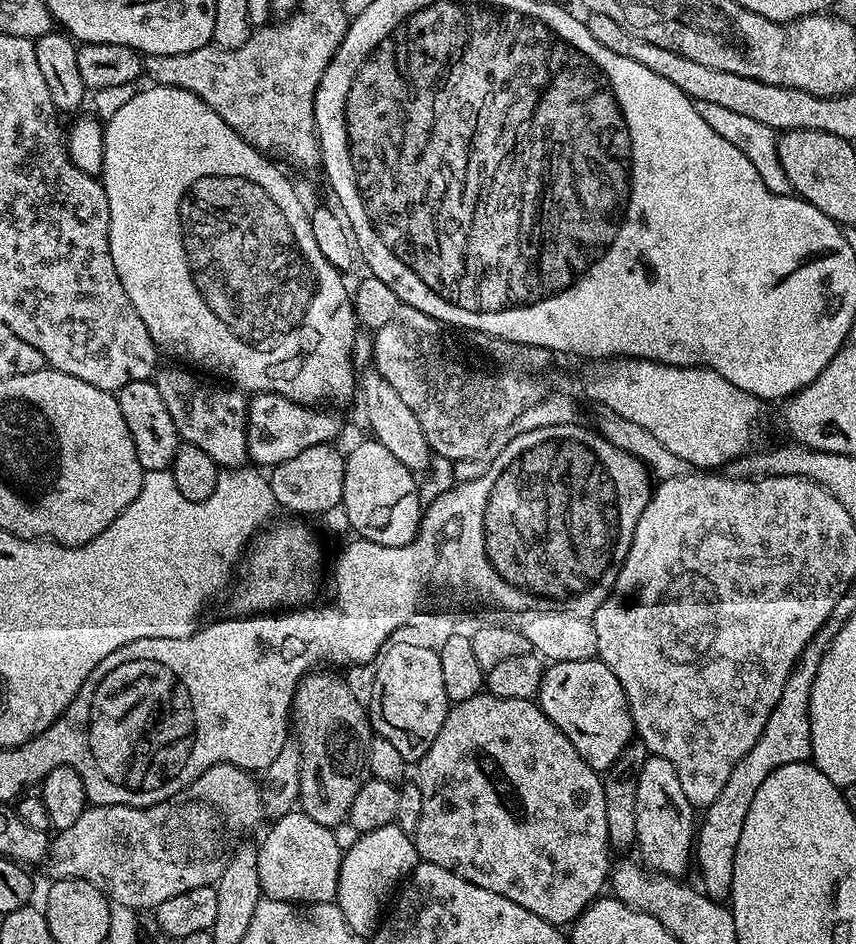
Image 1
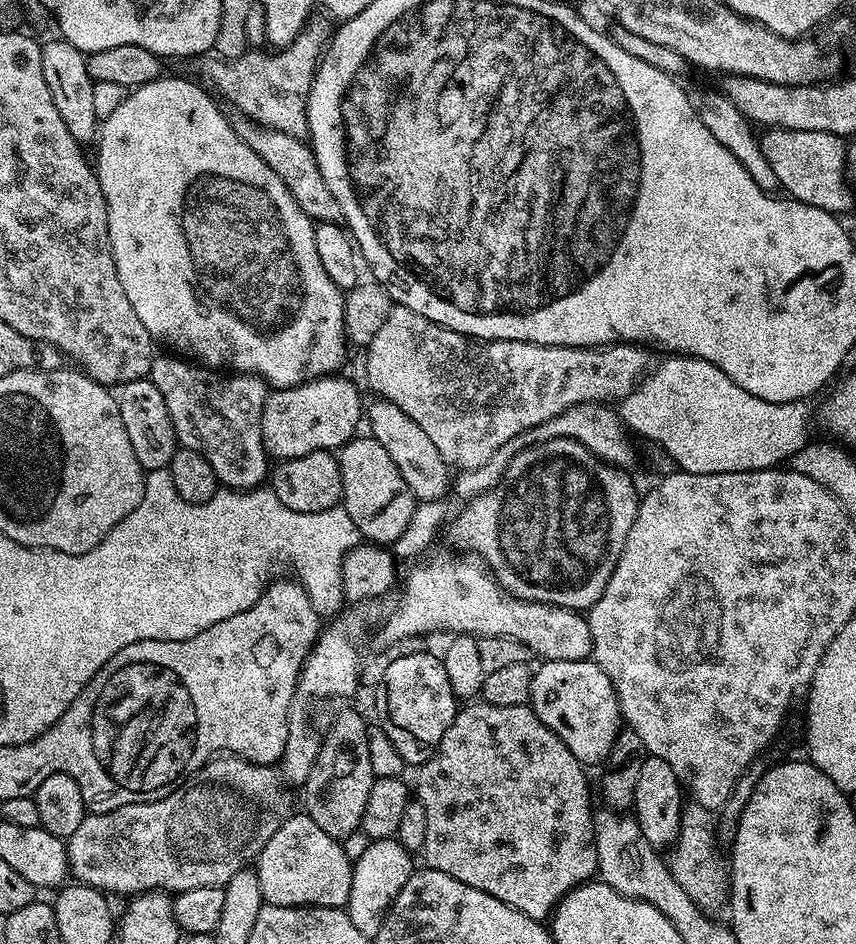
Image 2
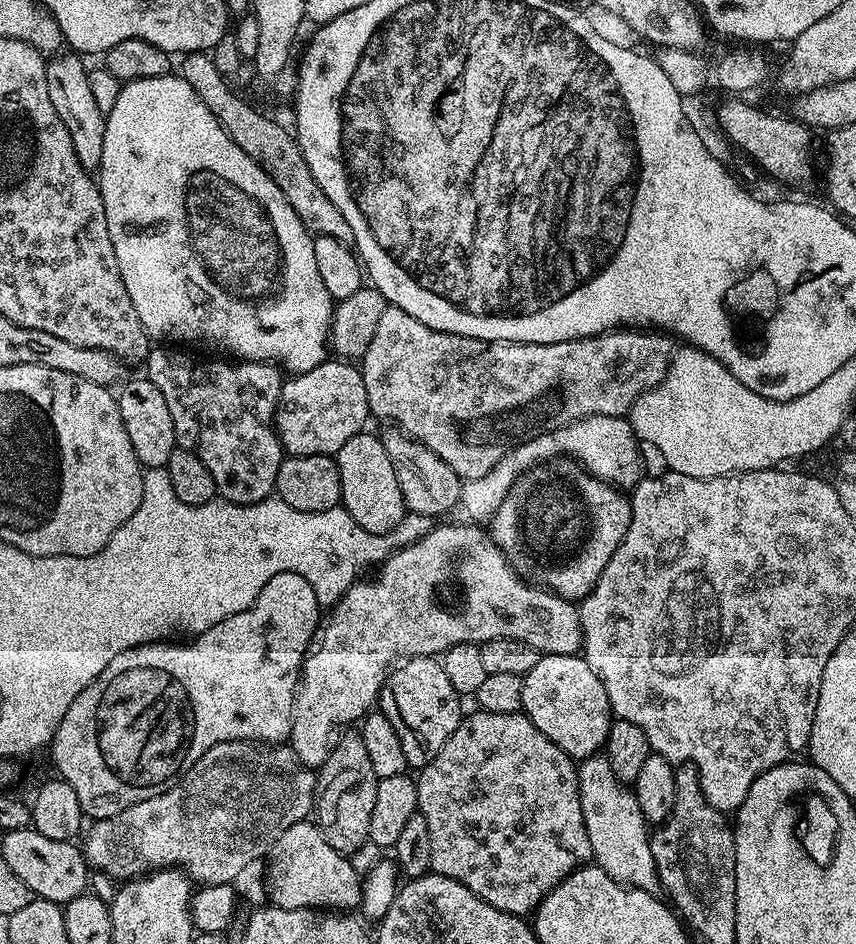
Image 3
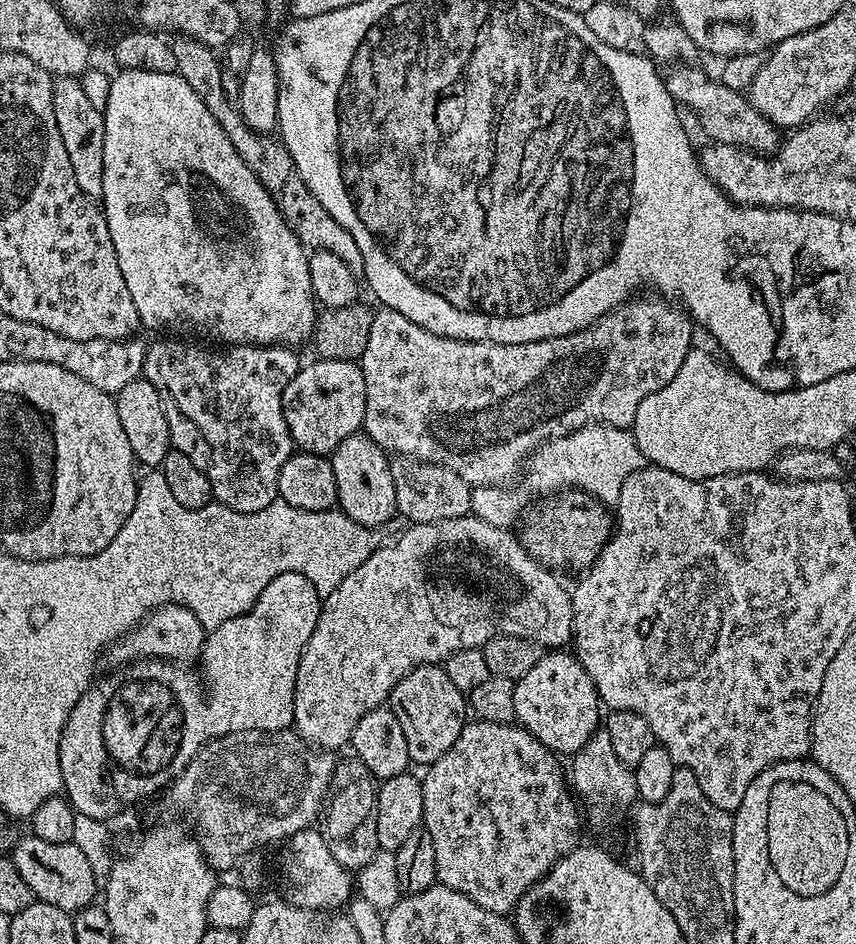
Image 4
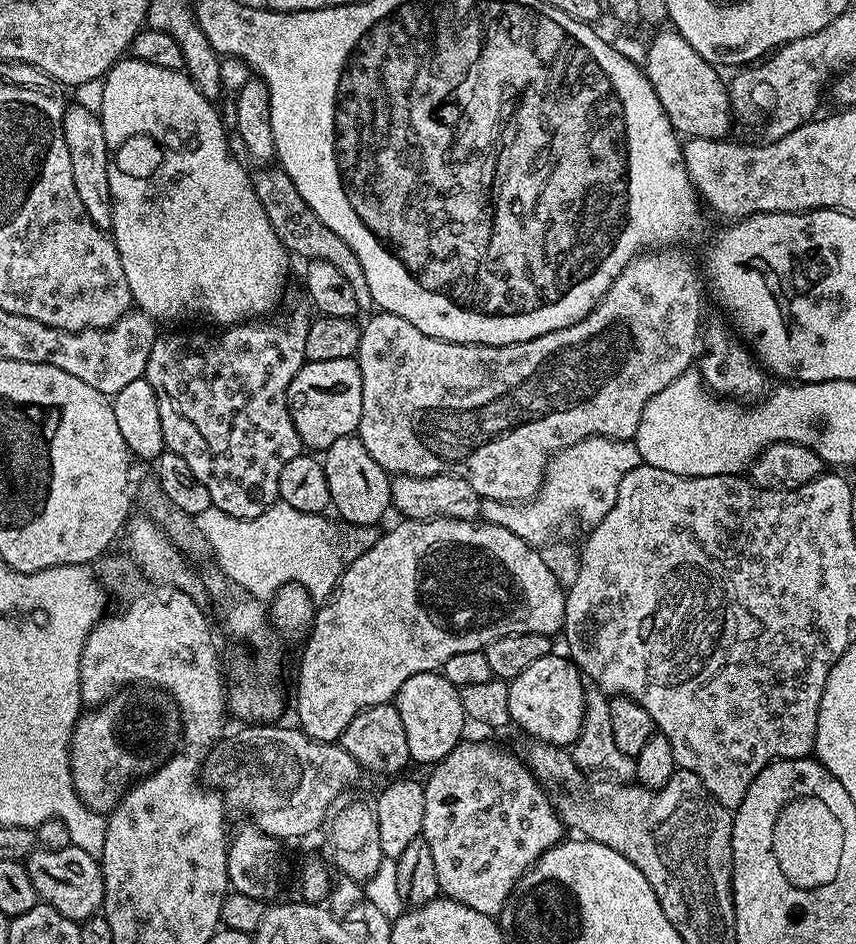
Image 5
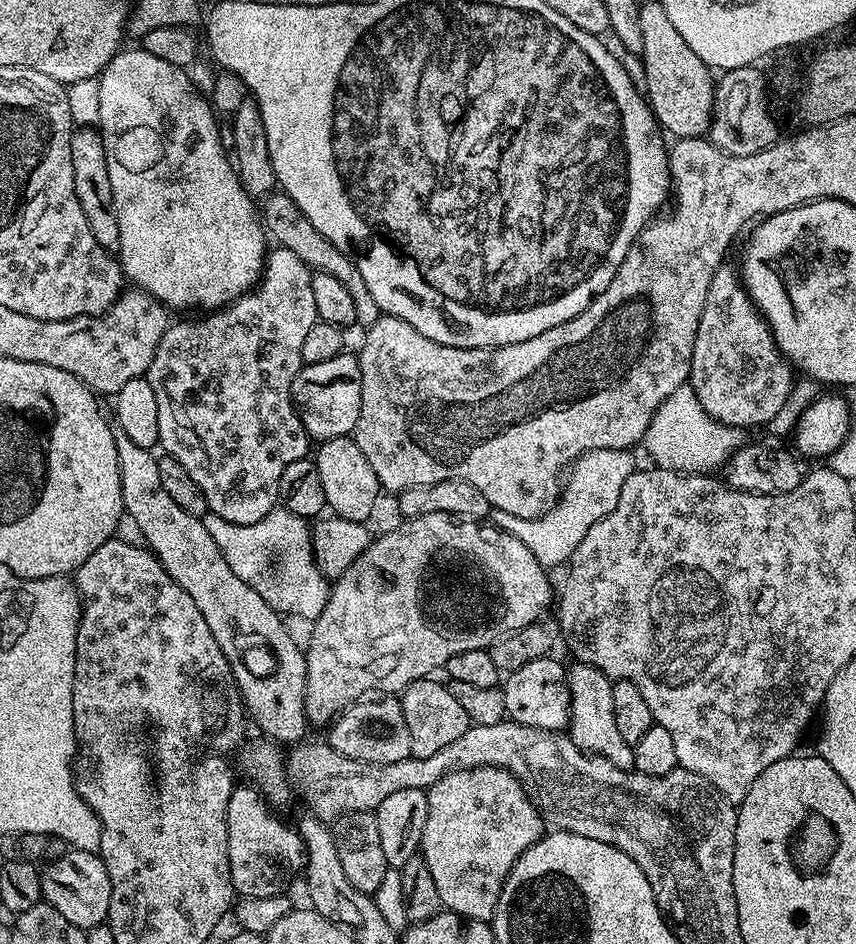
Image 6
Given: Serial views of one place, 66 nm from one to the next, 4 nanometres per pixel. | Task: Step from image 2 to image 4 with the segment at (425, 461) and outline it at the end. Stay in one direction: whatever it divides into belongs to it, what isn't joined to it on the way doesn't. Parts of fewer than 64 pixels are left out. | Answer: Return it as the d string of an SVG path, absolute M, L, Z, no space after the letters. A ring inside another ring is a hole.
M396 458L391 461L394 478L394 498L397 513L412 524L442 522L450 518L462 518L472 510L472 485L467 484L454 470L441 464L425 464L422 460Z

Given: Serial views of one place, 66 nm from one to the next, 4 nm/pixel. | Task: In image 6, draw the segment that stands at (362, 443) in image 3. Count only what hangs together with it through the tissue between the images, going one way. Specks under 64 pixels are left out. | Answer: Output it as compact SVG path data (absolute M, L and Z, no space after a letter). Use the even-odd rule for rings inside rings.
M339 436L323 441L314 452L318 466L318 474L322 477L322 490L326 494L326 505L335 515L347 520L371 521L372 511L376 508L376 499L382 496L378 482L378 474L370 462L366 462L366 454L358 450L352 436Z

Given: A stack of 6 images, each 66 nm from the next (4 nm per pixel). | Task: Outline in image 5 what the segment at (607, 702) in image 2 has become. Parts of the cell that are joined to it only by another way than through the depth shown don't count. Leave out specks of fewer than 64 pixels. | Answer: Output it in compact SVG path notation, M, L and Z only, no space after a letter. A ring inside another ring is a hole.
M553 654L538 658L538 662L533 662L509 683L512 724L532 736L528 738L535 738L541 744L575 744L584 717L584 684L585 677L567 655Z

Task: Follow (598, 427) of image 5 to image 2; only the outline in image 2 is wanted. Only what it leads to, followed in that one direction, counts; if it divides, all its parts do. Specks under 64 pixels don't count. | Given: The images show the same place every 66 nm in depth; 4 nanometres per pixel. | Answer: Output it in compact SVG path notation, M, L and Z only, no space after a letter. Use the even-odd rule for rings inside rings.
M396 304L390 310L390 318L378 334L366 345L368 352L368 384L376 391L375 395L382 400L394 402L402 414L406 414L422 426L422 430L434 442L438 454L442 454L444 461L453 469L463 470L465 468L480 468L486 462L490 462L490 454L498 450L503 444L511 444L517 438L523 437L531 428L537 428L539 424L545 424L550 418L562 414L567 408L573 408L579 404L599 404L601 402L619 402L628 396L636 388L636 385L644 379L649 371L648 356L643 347L638 344L625 344L617 342L603 348L567 348L566 346L550 346L549 344L531 344L521 340L489 340L481 342L471 336L464 336L460 332L450 330L438 322L430 322L430 318L422 318L422 314L414 314L406 306Z

